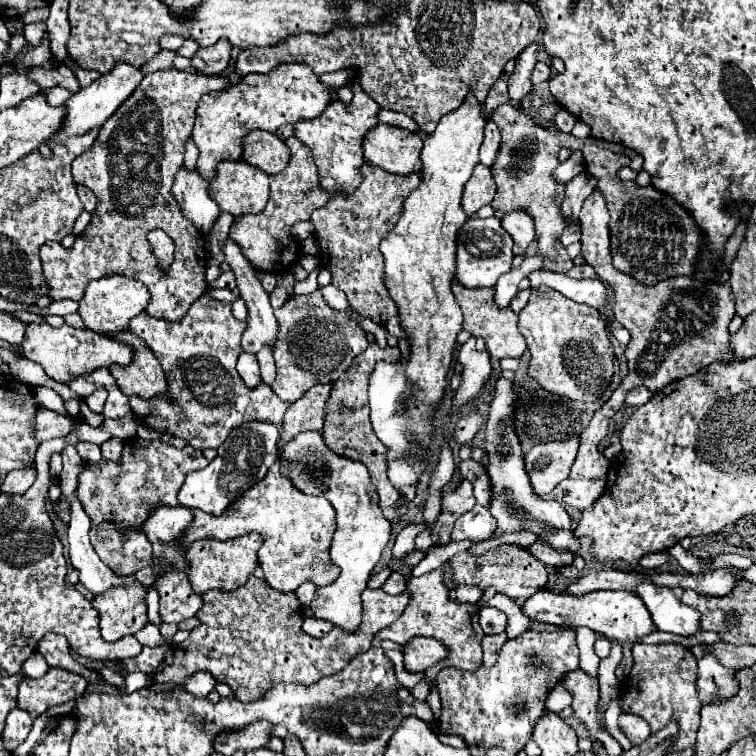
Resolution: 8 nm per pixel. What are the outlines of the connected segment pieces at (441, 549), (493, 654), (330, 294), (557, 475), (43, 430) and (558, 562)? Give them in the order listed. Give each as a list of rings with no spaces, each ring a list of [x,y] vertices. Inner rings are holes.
[[[450,542],[450,544],[446,544],[446,546],[432,546],[432,548],[428,550],[426,558],[424,558],[416,568],[412,568],[410,574],[412,574],[412,576],[422,576],[422,574],[426,574],[426,572],[430,572],[430,570],[442,566],[444,562],[448,562],[454,554],[458,554],[458,552],[462,552],[462,550],[468,550],[470,546],[472,546],[472,542]]]
[[[506,632],[482,638],[482,650],[484,650],[484,664],[486,666],[494,666],[496,664],[498,652],[500,652],[500,648],[502,648],[504,642],[506,642]]]
[[[328,284],[328,286],[318,286],[318,290],[322,292],[324,300],[326,300],[332,308],[336,308],[336,310],[350,310],[350,306],[348,306],[348,302],[346,302],[346,294],[344,294],[342,290],[338,290],[336,286],[332,286],[332,284]]]
[[[570,438],[564,442],[536,444],[530,452],[526,452],[524,464],[534,492],[546,494],[558,482],[566,480],[574,464],[576,452],[578,452],[578,438]]]
[[[40,408],[36,412],[36,438],[38,442],[44,442],[44,440],[68,436],[72,430],[76,430],[78,422],[80,422],[80,416],[74,416],[74,422],[72,422],[64,414]]]
[[[536,540],[532,546],[526,548],[534,558],[538,558],[540,562],[544,562],[546,566],[566,566],[574,560],[572,554],[566,554],[566,552],[556,552],[554,548],[550,548],[548,544],[542,544],[542,540]]]

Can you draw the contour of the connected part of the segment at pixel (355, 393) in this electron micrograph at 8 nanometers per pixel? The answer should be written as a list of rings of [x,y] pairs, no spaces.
[[[372,342],[366,352],[358,354],[354,358],[354,364],[346,370],[346,376],[342,376],[340,380],[336,380],[332,384],[332,394],[330,400],[326,404],[326,422],[324,422],[324,442],[326,446],[346,458],[358,460],[362,462],[372,478],[372,484],[380,496],[380,508],[390,508],[398,502],[400,494],[394,490],[394,486],[388,480],[388,466],[386,466],[386,448],[384,444],[376,438],[372,424],[370,424],[370,416],[368,416],[368,378],[370,372],[374,370],[374,364],[378,360],[386,360],[386,362],[396,362],[400,358],[400,350],[398,348],[380,348],[376,342]]]

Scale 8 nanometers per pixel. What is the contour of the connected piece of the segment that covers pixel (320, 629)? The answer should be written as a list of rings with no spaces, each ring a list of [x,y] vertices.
[[[304,614],[304,624],[302,624],[302,628],[304,628],[306,634],[310,634],[310,636],[314,636],[314,638],[322,638],[324,634],[328,634],[328,632],[332,630],[332,624],[326,624],[324,620],[318,620],[318,618],[310,616],[310,614]]]

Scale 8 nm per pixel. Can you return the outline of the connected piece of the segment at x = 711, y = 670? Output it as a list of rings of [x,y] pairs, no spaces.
[[[704,652],[698,660],[698,700],[702,706],[712,704],[716,698],[732,698],[738,692],[736,670],[724,668],[712,652]]]

